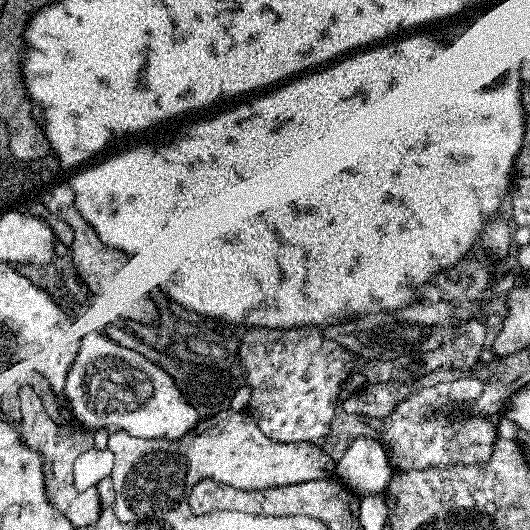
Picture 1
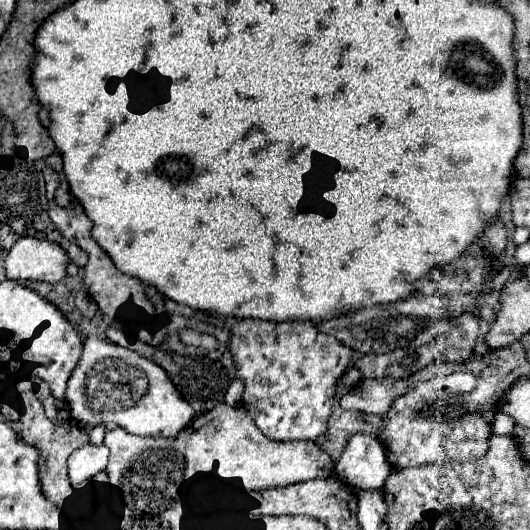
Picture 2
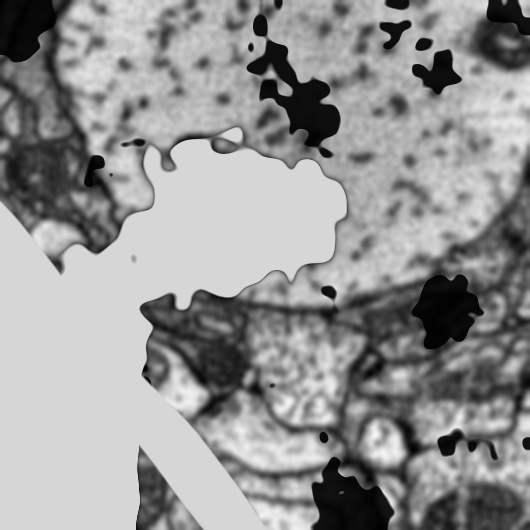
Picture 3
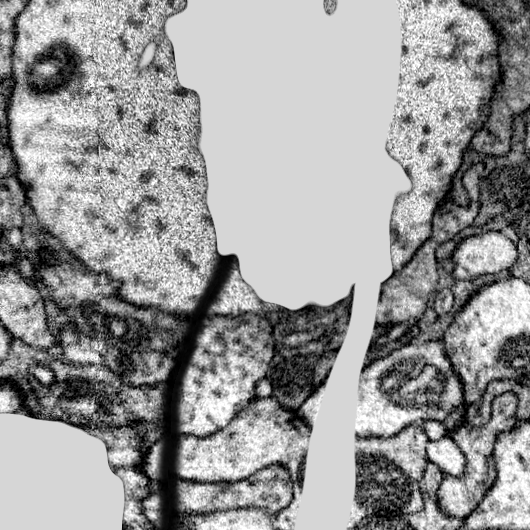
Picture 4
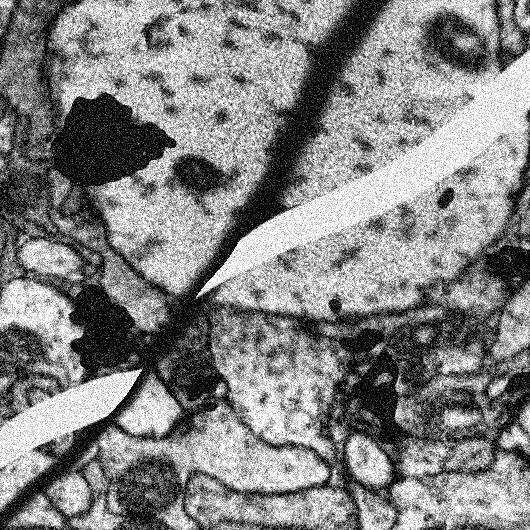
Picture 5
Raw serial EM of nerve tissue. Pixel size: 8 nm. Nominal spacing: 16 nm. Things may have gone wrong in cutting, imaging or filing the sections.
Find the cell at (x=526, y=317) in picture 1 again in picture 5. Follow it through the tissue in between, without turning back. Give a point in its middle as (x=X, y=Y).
(x=529, y=309)

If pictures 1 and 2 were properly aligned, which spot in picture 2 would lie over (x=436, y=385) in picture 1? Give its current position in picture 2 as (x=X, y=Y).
(x=431, y=379)

